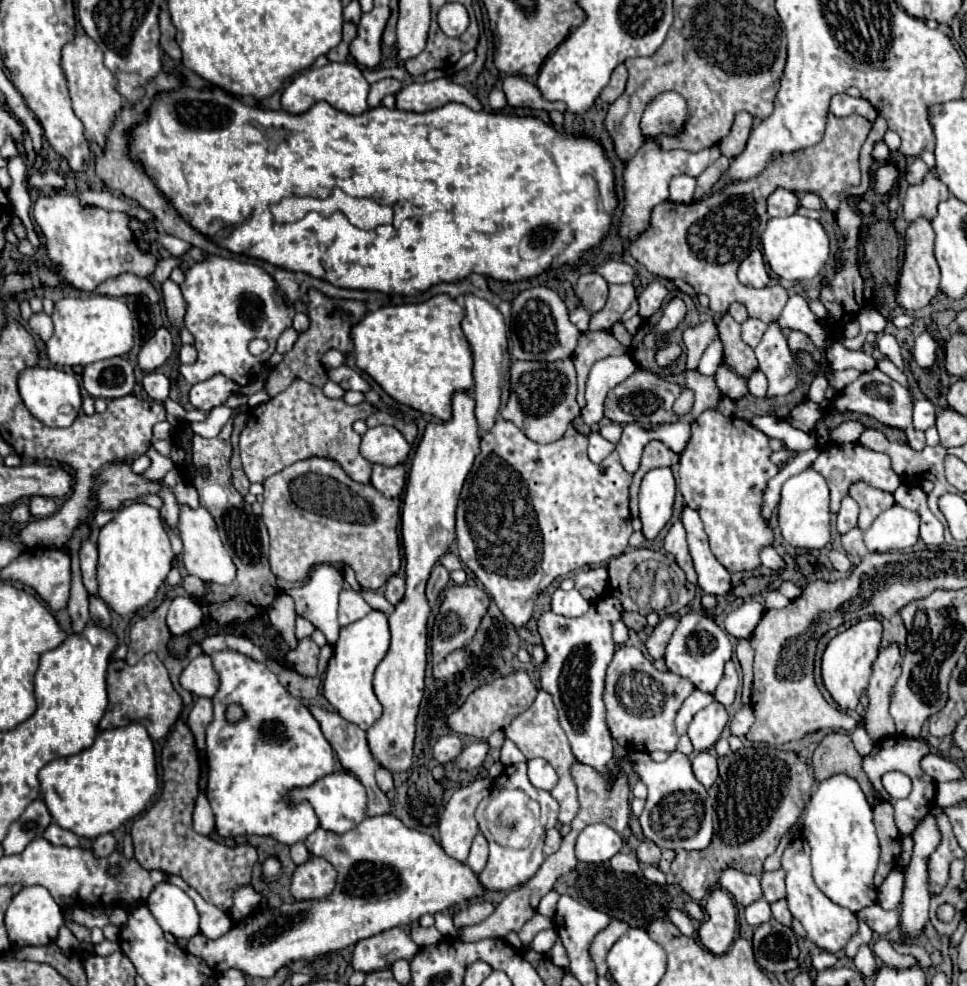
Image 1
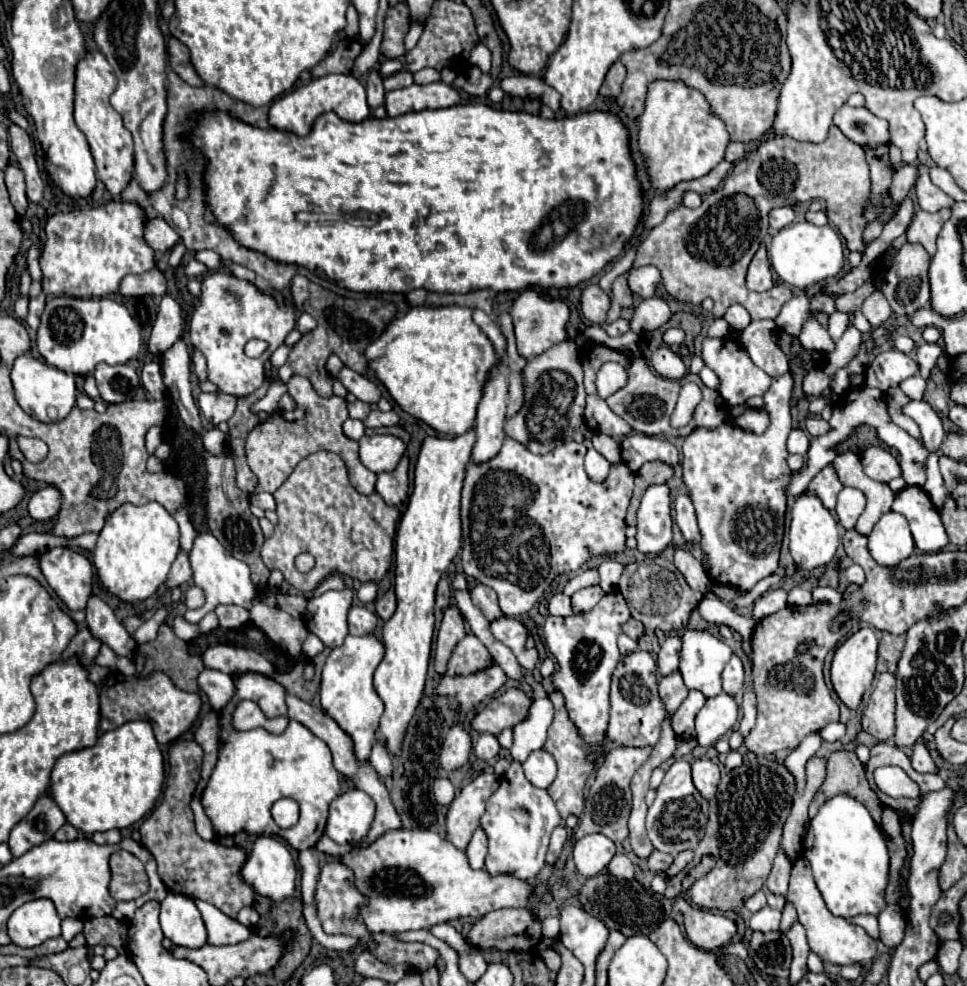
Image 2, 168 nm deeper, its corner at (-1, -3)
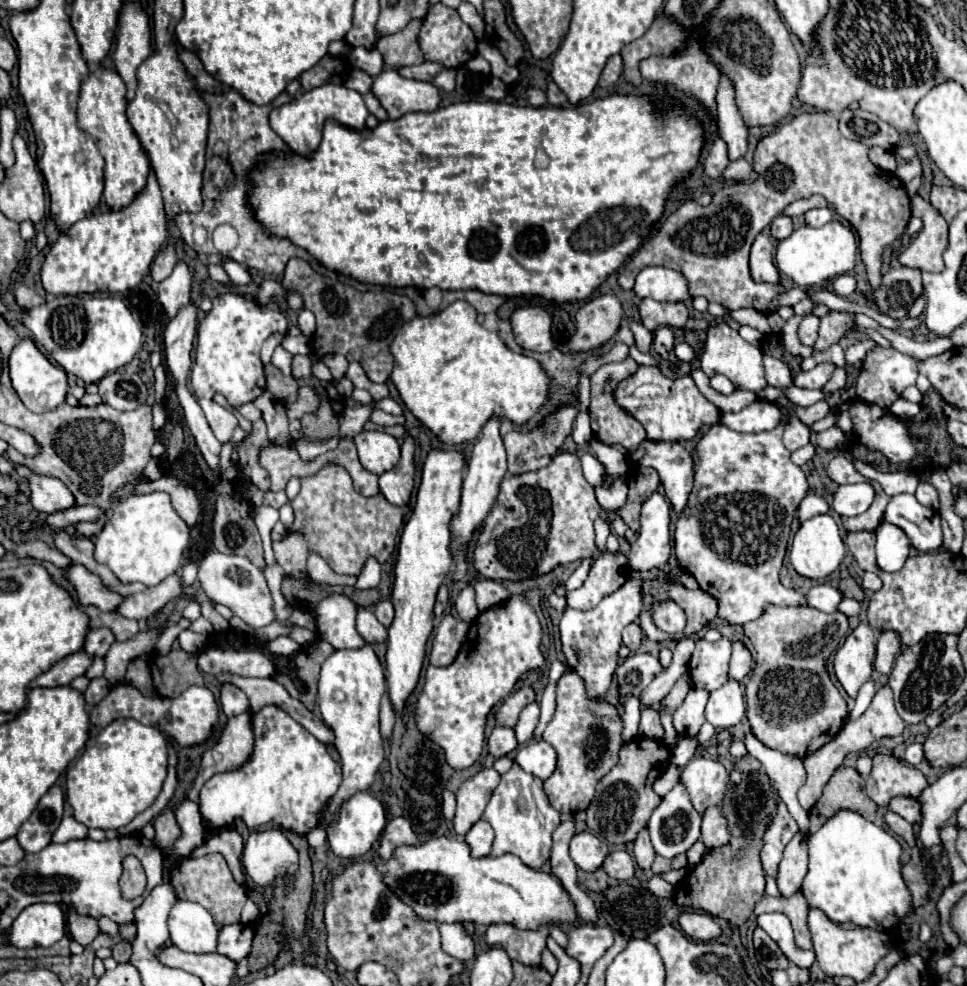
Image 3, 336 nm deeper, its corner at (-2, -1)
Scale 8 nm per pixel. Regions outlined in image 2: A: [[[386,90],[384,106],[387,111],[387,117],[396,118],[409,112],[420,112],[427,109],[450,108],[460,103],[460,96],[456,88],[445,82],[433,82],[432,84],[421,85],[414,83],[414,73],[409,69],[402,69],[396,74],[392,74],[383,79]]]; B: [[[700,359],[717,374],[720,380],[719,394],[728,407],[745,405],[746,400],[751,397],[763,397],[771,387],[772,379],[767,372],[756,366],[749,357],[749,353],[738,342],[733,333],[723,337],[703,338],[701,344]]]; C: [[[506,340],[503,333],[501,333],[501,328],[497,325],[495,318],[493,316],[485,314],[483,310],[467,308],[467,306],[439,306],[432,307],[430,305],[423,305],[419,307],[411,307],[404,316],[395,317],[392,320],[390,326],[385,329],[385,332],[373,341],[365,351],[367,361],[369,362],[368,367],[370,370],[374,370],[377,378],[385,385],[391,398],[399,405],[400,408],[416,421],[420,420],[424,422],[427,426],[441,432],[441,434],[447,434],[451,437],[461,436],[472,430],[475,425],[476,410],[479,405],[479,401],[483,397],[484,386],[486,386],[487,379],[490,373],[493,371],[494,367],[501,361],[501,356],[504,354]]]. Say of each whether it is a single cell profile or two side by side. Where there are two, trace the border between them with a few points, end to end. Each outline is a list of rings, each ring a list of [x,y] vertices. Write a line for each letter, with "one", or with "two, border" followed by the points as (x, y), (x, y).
A: two, border (414, 83), (400, 87), (386, 91)
B: one
C: two, border (473, 310), (471, 314), (472, 321), (487, 336), (493, 346), (493, 350), (500, 356)

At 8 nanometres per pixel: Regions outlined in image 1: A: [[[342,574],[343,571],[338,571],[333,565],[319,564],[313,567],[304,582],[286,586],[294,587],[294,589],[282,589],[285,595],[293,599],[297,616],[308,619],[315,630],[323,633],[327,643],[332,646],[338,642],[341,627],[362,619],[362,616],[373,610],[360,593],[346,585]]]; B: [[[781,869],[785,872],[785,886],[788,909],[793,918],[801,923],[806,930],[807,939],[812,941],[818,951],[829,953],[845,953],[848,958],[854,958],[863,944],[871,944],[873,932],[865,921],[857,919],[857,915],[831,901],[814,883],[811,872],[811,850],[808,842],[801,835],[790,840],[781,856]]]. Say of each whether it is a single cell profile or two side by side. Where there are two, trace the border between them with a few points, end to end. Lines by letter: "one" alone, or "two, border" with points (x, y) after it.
A: two, border (347, 586), (338, 595), (336, 618), (341, 626)
B: two, border (858, 920), (855, 932), (845, 944), (844, 952)

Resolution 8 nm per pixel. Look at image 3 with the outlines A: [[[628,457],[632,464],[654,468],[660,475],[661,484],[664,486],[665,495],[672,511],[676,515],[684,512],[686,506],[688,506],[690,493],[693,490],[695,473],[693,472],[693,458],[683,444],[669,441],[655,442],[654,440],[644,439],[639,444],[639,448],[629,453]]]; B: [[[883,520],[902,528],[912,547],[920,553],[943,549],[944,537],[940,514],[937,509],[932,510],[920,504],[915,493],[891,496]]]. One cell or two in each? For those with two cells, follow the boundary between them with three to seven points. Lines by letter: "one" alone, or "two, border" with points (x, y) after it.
A: one
B: one

